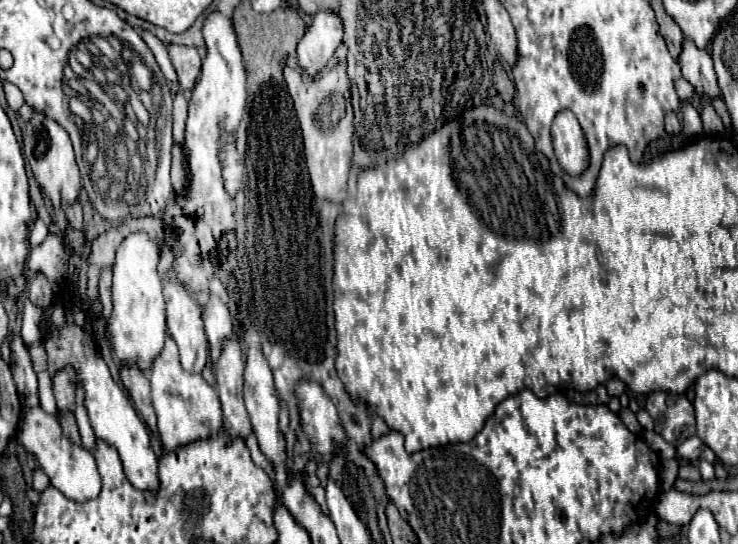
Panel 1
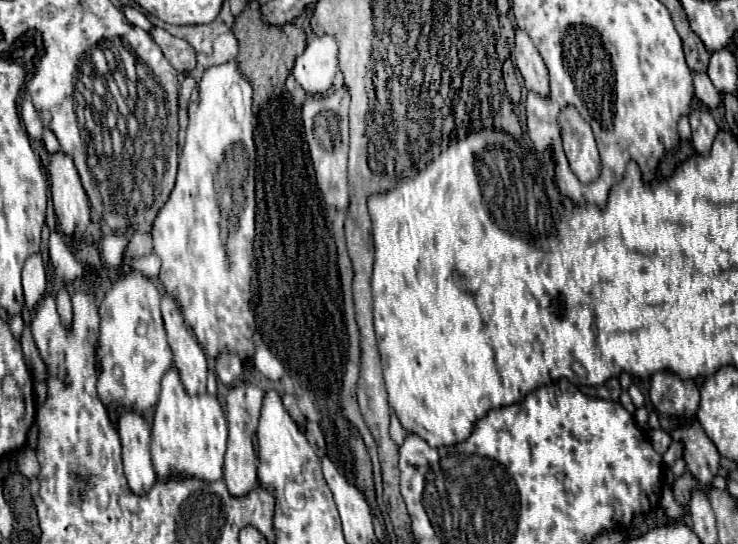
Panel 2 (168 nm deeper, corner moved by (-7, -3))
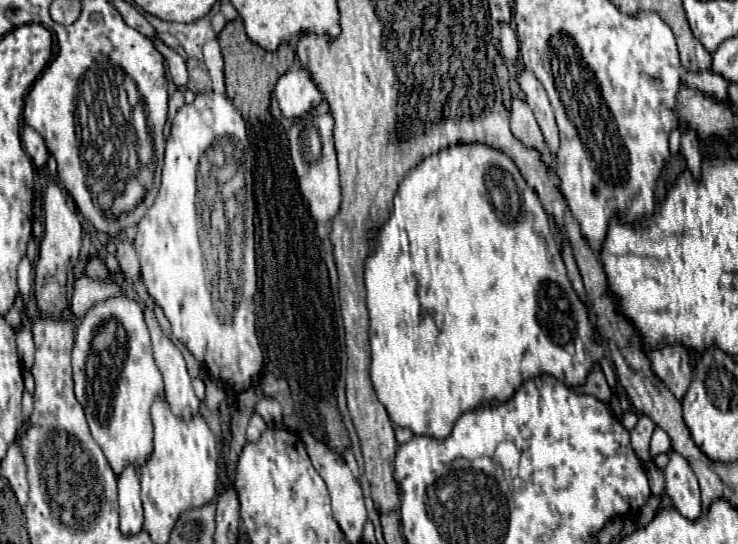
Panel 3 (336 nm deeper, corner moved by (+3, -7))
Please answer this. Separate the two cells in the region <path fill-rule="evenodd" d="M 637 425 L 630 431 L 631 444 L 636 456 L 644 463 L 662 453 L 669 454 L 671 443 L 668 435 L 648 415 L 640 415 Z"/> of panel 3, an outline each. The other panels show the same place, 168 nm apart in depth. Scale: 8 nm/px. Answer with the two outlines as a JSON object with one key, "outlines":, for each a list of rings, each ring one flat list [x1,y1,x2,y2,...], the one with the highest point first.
{"outlines":[[[640,415,637,425,630,431,631,444,636,452,636,456,644,463,649,460,650,438,657,425,648,417]],[[657,426,650,438,649,458,654,460,655,457,660,456,662,453,669,454,670,450,671,443,668,435,663,429]]]}

